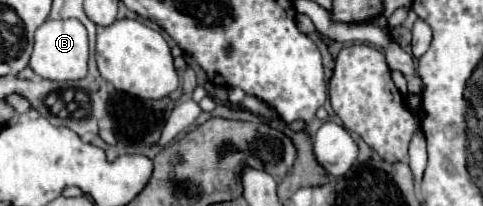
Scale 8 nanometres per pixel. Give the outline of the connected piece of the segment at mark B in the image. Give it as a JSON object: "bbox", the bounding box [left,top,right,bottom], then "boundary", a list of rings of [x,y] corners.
{"bbox":[30,19,88,81],"boundary":[[[46,19],[36,29],[36,41],[34,51],[30,57],[30,69],[50,81],[78,81],[86,77],[88,65],[88,35],[86,27],[78,19],[66,19],[66,21],[54,21]]]}

